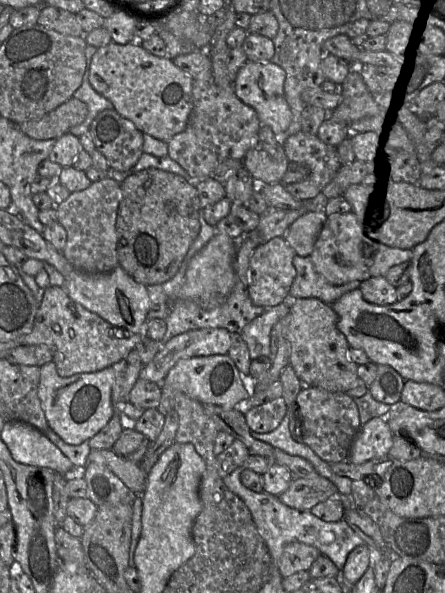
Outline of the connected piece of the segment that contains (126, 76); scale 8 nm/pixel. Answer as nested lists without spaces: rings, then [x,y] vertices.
[[[138,41],[125,45],[111,42],[98,48],[91,59],[89,82],[97,93],[111,101],[117,113],[130,120],[143,134],[166,143],[186,128],[193,109],[193,78],[177,67],[172,59],[151,54]]]

